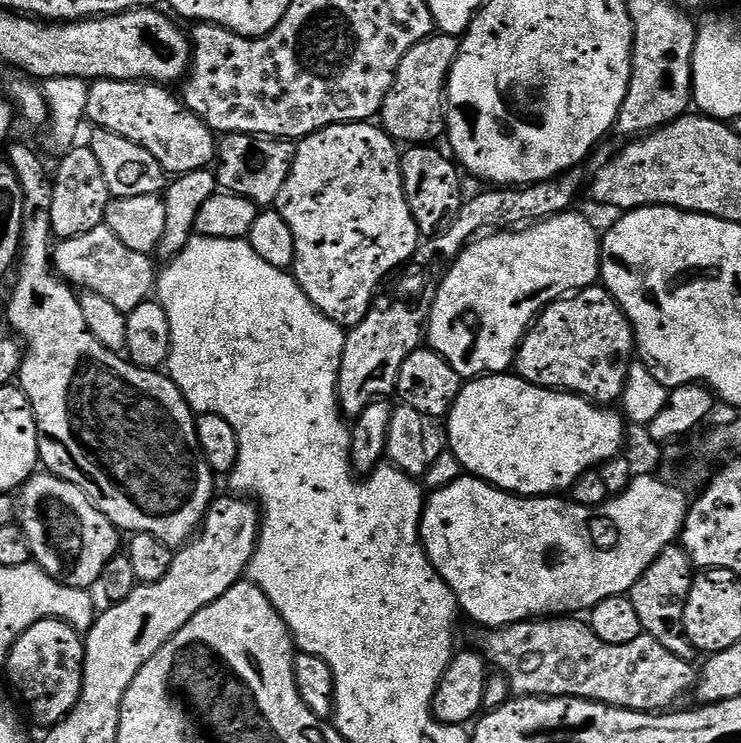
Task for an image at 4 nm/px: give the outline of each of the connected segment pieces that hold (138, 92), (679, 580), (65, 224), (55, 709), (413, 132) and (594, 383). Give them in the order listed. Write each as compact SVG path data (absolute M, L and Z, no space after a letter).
M94 80L88 85L86 98L87 119L93 120L96 128L105 128L114 134L122 134L122 138L130 138L130 142L138 142L154 158L158 158L164 171L173 177L184 176L188 172L197 172L208 168L216 159L218 151L218 136L210 125L202 118L198 118L184 104L179 95L176 96L167 87L155 82L141 82L138 80Z
M673 546L664 548L658 558L634 582L630 593L630 599L634 610L638 613L638 622L642 622L644 632L652 636L670 654L678 654L678 658L695 661L698 653L696 647L690 642L690 638L684 629L684 611L686 610L686 598L690 598L690 586L694 579L694 565L683 547Z
M73 146L63 153L60 165L54 168L52 182L52 202L50 204L50 226L52 235L57 241L78 238L82 234L90 234L90 230L104 224L104 215L109 200L113 199L106 186L106 178L102 178L102 166L90 146Z
M43 620L34 626L30 626L30 630L26 630L26 634L22 634L18 638L18 642L14 642L14 646L8 655L8 663L6 671L8 671L7 683L14 689L15 695L24 699L23 707L28 707L27 715L37 720L43 726L51 726L59 720L65 720L74 710L74 706L78 702L78 698L82 694L82 674L84 673L84 641L85 637L77 632L75 628L69 626L65 620Z
M433 34L422 42L410 46L406 54L402 54L402 62L398 62L398 70L394 74L394 86L386 94L380 107L379 123L393 140L404 146L424 146L443 137L446 132L446 93L450 70L460 53L460 40L455 36Z
M593 286L567 298L555 300L536 317L536 323L524 335L516 352L515 375L540 388L554 388L574 392L578 396L594 398L601 406L612 406L619 401L626 386L628 367L634 363L634 337L626 314L618 306L607 288Z

